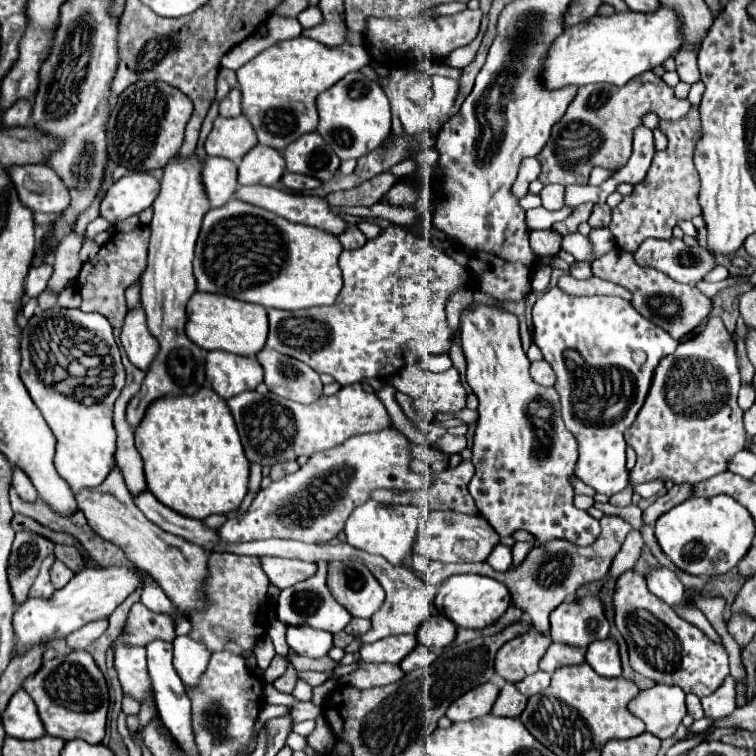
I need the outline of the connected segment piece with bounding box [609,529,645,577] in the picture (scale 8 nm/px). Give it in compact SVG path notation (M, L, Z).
M631 529L625 543L623 543L623 547L621 547L621 551L615 555L615 559L613 559L611 567L609 567L609 577L619 577L625 571L633 569L633 565L637 563L639 555L643 551L643 545L645 545L645 541L643 541L641 531Z

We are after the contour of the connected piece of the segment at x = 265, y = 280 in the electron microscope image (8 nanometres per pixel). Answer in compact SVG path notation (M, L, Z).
M231 199L223 207L207 211L203 217L193 273L197 291L296 311L337 301L343 285L337 263L341 251L343 247L337 235L325 229L293 223L261 207Z

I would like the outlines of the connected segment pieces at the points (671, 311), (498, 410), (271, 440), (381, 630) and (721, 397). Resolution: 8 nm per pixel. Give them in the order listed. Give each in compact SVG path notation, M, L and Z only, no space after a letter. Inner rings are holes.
M613 247L605 257L597 259L593 263L593 275L613 281L625 289L631 291L633 299L631 305L649 321L655 325L661 325L669 335L675 339L681 339L689 331L693 331L701 321L705 321L711 313L711 299L705 297L699 289L691 285L675 283L669 275L663 275L661 271L655 271L651 267L639 267L635 263L635 257L627 251L619 251L621 247Z
M471 303L461 311L459 325L461 347L467 359L467 383L479 399L479 421L471 449L475 475L469 483L469 493L477 509L499 535L511 535L517 529L525 529L535 535L537 541L563 537L577 545L589 545L599 535L599 521L573 505L575 493L569 483L569 477L575 475L577 441L563 425L559 395L553 387L539 387L529 375L529 359L521 347L517 317L497 305ZM529 405L535 405L533 413Z
M361 383L345 385L331 397L319 397L311 405L301 405L283 399L275 393L261 395L257 391L243 391L227 401L251 463L261 467L273 467L281 461L295 461L301 455L311 457L313 453L333 449L351 435L381 431L391 425L391 417L375 393L363 391Z
M339 543L339 545L315 545L315 547L307 547L307 551L303 551L303 555L311 555L311 561L331 561L331 559L355 559L363 565L369 567L369 571L373 571L375 579L385 587L387 599L383 603L383 607L371 617L371 631L367 631L367 635L363 635L363 643L373 643L379 639L385 639L389 635L401 635L401 633L415 633L419 623L423 623L423 619L427 619L427 615L431 613L433 607L433 599L437 595L437 591L431 591L431 585L427 585L423 579L417 577L415 571L411 569L401 569L401 567L391 567L383 557L377 555L367 555L347 543Z
M709 317L707 325L703 325L697 335L683 339L677 351L667 355L653 373L645 405L641 407L633 427L625 433L627 445L631 445L637 453L637 463L631 469L631 481L645 483L661 479L681 485L699 483L699 479L709 479L711 475L727 471L731 459L745 447L743 409L737 405L739 387L741 379L731 333L725 329L719 317Z

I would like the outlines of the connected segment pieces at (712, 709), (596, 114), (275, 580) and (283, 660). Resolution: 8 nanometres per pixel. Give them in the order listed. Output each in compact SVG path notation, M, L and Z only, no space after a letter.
M729 675L723 685L709 697L703 697L701 699L703 703L703 711L705 711L705 717L711 717L711 719L723 719L727 715L731 715L735 711L735 679Z
M647 71L645 75L637 75L635 79L625 83L623 87L617 87L617 85L611 85L611 83L595 83L595 85L579 87L579 91L577 91L575 99L571 101L571 105L567 107L567 113L563 115L563 119L559 123L555 123L553 135L551 135L547 147L543 147L543 151L537 155L537 159L541 163L539 181L543 185L549 185L549 183L587 185L593 167L607 167L607 169L623 167L625 161L631 155L633 129L641 125L641 117L647 111L657 113L657 117L661 117L661 119L681 119L689 111L689 101L687 99L679 99L675 95L675 89L669 87L653 71Z
M261 557L261 567L269 581L279 587L291 587L291 583L299 583L311 577L317 569L315 563L307 563L301 559L283 559L283 557Z
M275 655L273 661L271 661L271 665L265 669L263 679L265 679L267 683L273 683L277 677L281 677L281 675L287 671L287 665L289 665L287 657L283 657L283 655Z

